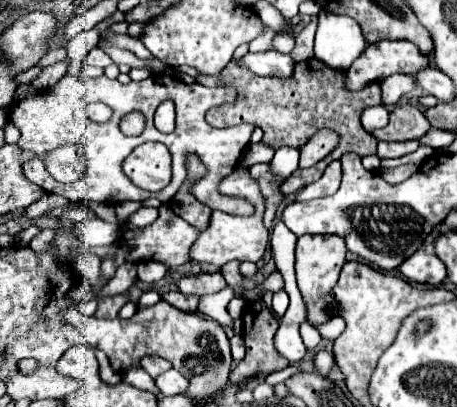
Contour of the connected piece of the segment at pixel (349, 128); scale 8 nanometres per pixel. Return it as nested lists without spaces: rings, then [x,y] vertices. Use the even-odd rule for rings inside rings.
[[[319,59],[303,61],[295,67],[293,77],[289,79],[275,79],[275,77],[259,77],[253,71],[240,67],[239,61],[232,60],[217,76],[198,75],[195,79],[206,87],[228,85],[237,89],[237,99],[233,103],[211,108],[206,114],[206,121],[213,127],[233,127],[243,123],[251,123],[263,129],[263,143],[271,145],[273,149],[287,145],[287,147],[303,147],[311,135],[323,127],[333,129],[341,135],[341,143],[337,149],[323,161],[319,161],[311,169],[297,169],[283,185],[281,191],[285,195],[301,191],[305,185],[317,181],[325,167],[341,159],[345,153],[355,152],[359,157],[375,155],[377,139],[365,131],[361,125],[361,111],[369,105],[381,105],[381,89],[377,83],[367,85],[361,91],[349,91],[345,87],[345,73],[323,65]]]

